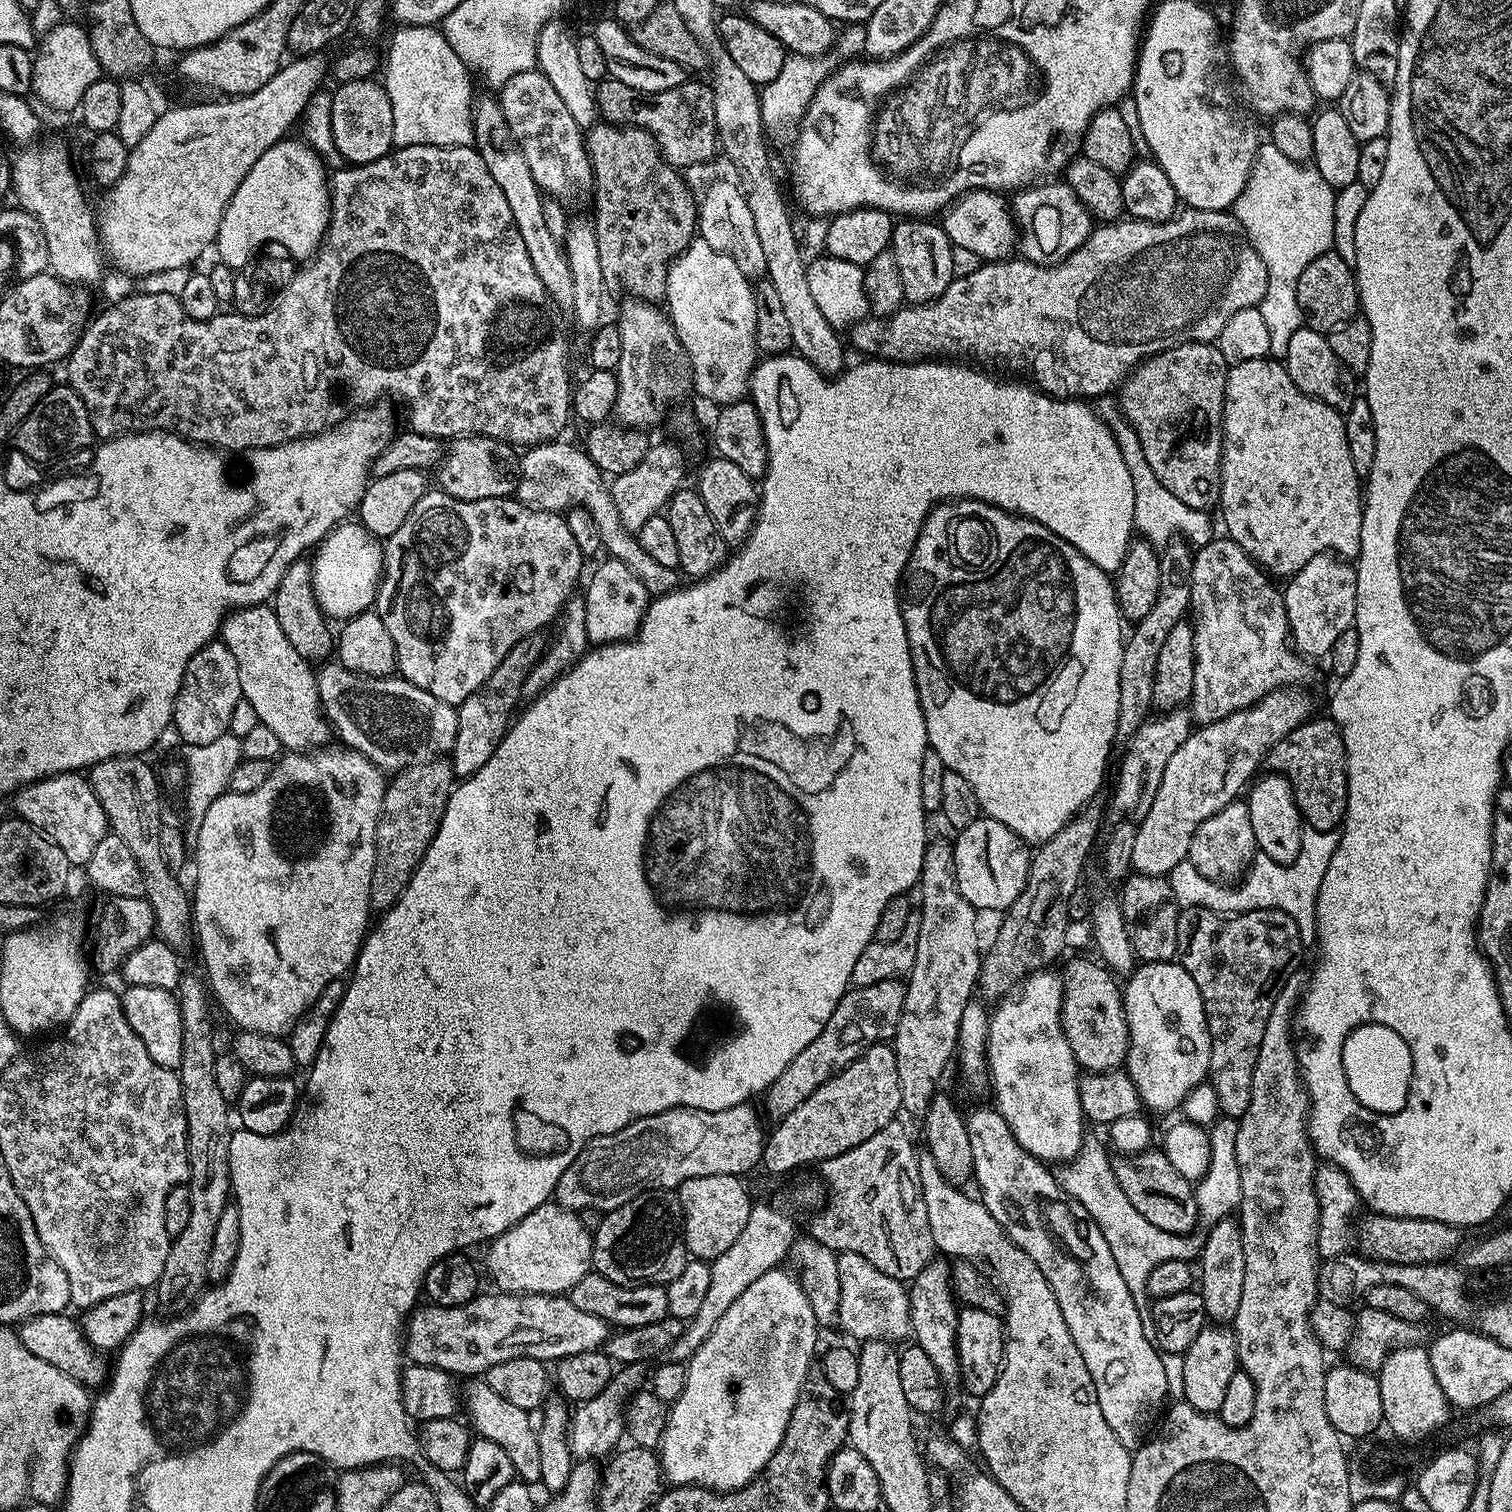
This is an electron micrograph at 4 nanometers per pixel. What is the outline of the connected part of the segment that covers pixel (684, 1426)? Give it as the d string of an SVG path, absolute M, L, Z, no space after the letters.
M783 1267L772 1268L758 1282L750 1282L734 1306L718 1318L710 1338L686 1362L682 1394L671 1401L658 1449L660 1466L669 1485L692 1484L714 1492L733 1492L748 1485L774 1458L818 1356L818 1325L810 1298L806 1298L799 1279L784 1271Z

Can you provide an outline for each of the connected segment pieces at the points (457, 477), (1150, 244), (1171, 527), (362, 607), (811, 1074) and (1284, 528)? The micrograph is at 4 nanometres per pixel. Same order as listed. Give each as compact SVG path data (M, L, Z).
M461 436L447 445L436 474L439 491L447 496L459 500L508 498L516 491L518 452L513 445L489 436Z
M1188 208L1187 210L1177 211L1172 219L1166 222L1146 222L1145 220L1134 220L1131 218L1121 218L1115 222L1104 222L1099 226L1093 227L1092 233L1086 238L1086 242L1082 242L1082 246L1078 246L1078 250L1074 250L1074 254L1070 254L1065 260L1058 261L1057 264L1034 264L1023 258L1009 258L1007 260L993 260L991 262L981 263L978 270L974 270L974 274L966 274L952 279L946 286L946 290L936 300L931 300L929 304L908 304L899 308L894 315L887 317L883 322L876 318L859 320L852 325L850 335L852 335L852 344L861 352L861 357L876 358L881 360L890 360L893 362L919 362L921 360L930 360L933 358L968 358L964 356L973 356L976 360L997 360L1000 364L1009 364L1012 368L1025 368L1028 372L1036 375L1035 383L1047 395L1053 398L1092 398L1088 396L1104 396L1107 392L1115 393L1120 385L1132 375L1132 371L1152 356L1157 356L1159 352L1164 352L1167 348L1177 348L1180 344L1211 344L1219 341L1222 329L1226 327L1226 322L1230 322L1230 318L1234 318L1234 314L1238 314L1238 310L1246 310L1247 308L1255 308L1261 302L1266 294L1266 262L1262 262L1262 258L1258 254L1258 250L1252 243L1248 241L1248 235L1244 233L1244 228L1236 221L1231 211L1211 212L1210 210L1198 210L1197 208Z
M1115 403L1099 405L1098 411L1105 424L1111 428L1118 446L1122 450L1122 458L1126 458L1126 466L1130 466L1130 478L1134 478L1134 522L1135 531L1151 544L1163 546L1170 540L1183 538L1189 545L1208 544L1214 538L1212 520L1207 511L1202 508L1186 506L1158 478L1154 478L1154 470L1150 470L1150 462L1146 462L1146 454L1142 454L1142 442L1134 430L1132 423L1124 417L1123 412Z
M359 522L336 525L327 538L320 541L310 563L314 598L325 617L343 622L375 605L380 577L384 574L384 550L381 541L369 534Z
M899 979L883 980L878 984L866 987L853 987L845 992L835 1007L834 1013L822 1028L822 1034L778 1074L778 1078L771 1084L767 1092L763 1093L763 1111L768 1111L767 1119L778 1122L790 1114L790 1110L798 1110L818 1086L822 1086L830 1078L834 1078L846 1066L863 1054L868 1048L875 1044L891 1041L895 1037L897 1024L901 1018L902 1006L905 1004L906 986Z
M1276 358L1231 365L1224 395L1224 441L1220 459L1219 511L1224 511L1227 539L1232 540L1273 577L1290 578L1310 558L1323 552L1341 558L1360 555L1364 502L1362 477L1350 462L1344 417L1338 410L1310 398L1290 382L1290 374Z

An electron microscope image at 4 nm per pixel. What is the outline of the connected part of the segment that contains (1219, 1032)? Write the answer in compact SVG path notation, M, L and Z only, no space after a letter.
M1186 908L1181 911L1178 918L1178 938L1176 939L1176 955L1178 962L1186 970L1186 974L1190 974L1190 978L1194 978L1194 982L1198 985L1198 994L1202 994L1202 1002L1206 1010L1206 1022L1208 1023L1208 1033L1210 1034L1210 1066L1208 1067L1208 1080L1217 1096L1217 1106L1223 1115L1238 1118L1242 1114L1246 1114L1246 1106L1250 1106L1250 1086L1254 1078L1254 1062L1258 1062L1258 1046L1262 1046L1262 1034L1266 1031L1266 1022L1270 1018L1270 1010L1274 1010L1274 1002L1278 998L1278 994L1282 990L1282 986L1286 986L1286 982L1301 967L1300 959L1306 952L1306 946L1302 942L1302 938L1298 934L1298 926L1294 922L1294 918L1290 918L1290 914L1286 914L1282 910L1250 910L1249 912L1215 912L1214 910L1206 910L1205 908Z

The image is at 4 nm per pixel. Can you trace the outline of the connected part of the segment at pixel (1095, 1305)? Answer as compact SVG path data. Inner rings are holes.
M995 1107L969 1111L966 1123L974 1184L980 1187L979 1199L984 1201L986 1210L990 1210L994 1222L1002 1226L1004 1233L1022 1251L1030 1254L1034 1266L1042 1270L1042 1278L1046 1278L1050 1290L1054 1290L1054 1298L1058 1298L1058 1306L1062 1306L1062 1318L1066 1318L1066 1326L1070 1329L1070 1338L1074 1338L1074 1346L1078 1346L1082 1362L1086 1362L1086 1370L1090 1370L1090 1378L1098 1394L1098 1406L1102 1406L1102 1415L1106 1417L1110 1430L1114 1430L1114 1438L1118 1438L1118 1442L1129 1450L1139 1448L1153 1431L1165 1407L1164 1400L1169 1399L1166 1366L1162 1366L1162 1355L1146 1327L1145 1317L1144 1320L1140 1317L1143 1316L1142 1310L1134 1302L1134 1294L1130 1294L1130 1286L1126 1286L1114 1262L1114 1254L1110 1254L1106 1234L1102 1234L1098 1222L1090 1218L1086 1206L1079 1204L1061 1186L1057 1173L1020 1145L1006 1118Z

